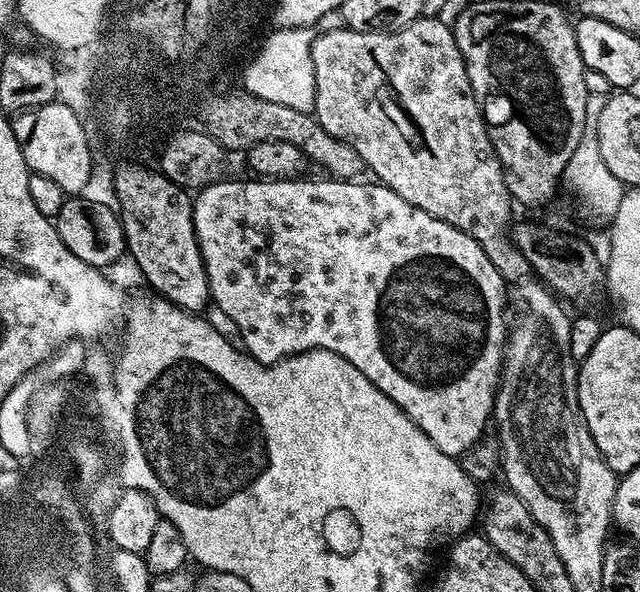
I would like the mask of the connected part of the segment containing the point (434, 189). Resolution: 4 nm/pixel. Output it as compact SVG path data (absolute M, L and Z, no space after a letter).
M420 18L412 24L415 28L409 25L405 26L407 32L403 30L403 52L399 52L399 56L403 56L403 60L399 60L399 64L403 64L403 68L399 68L403 84L399 84L397 100L403 107L408 122L419 135L418 143L425 150L429 150L431 156L435 156L435 172L431 172L431 176L435 176L435 184L431 184L431 180L423 184L423 188L431 188L431 192L427 192L431 200L419 200L419 208L433 214L433 218L449 222L449 226L472 236L481 246L481 250L485 250L485 258L489 258L489 262L497 266L504 281L526 281L532 275L531 267L525 254L521 254L521 250L517 250L517 246L511 241L509 224L503 221L512 204L504 180L503 163L491 144L481 100L469 82L467 63L463 61L463 55L455 41L455 33L438 18Z

